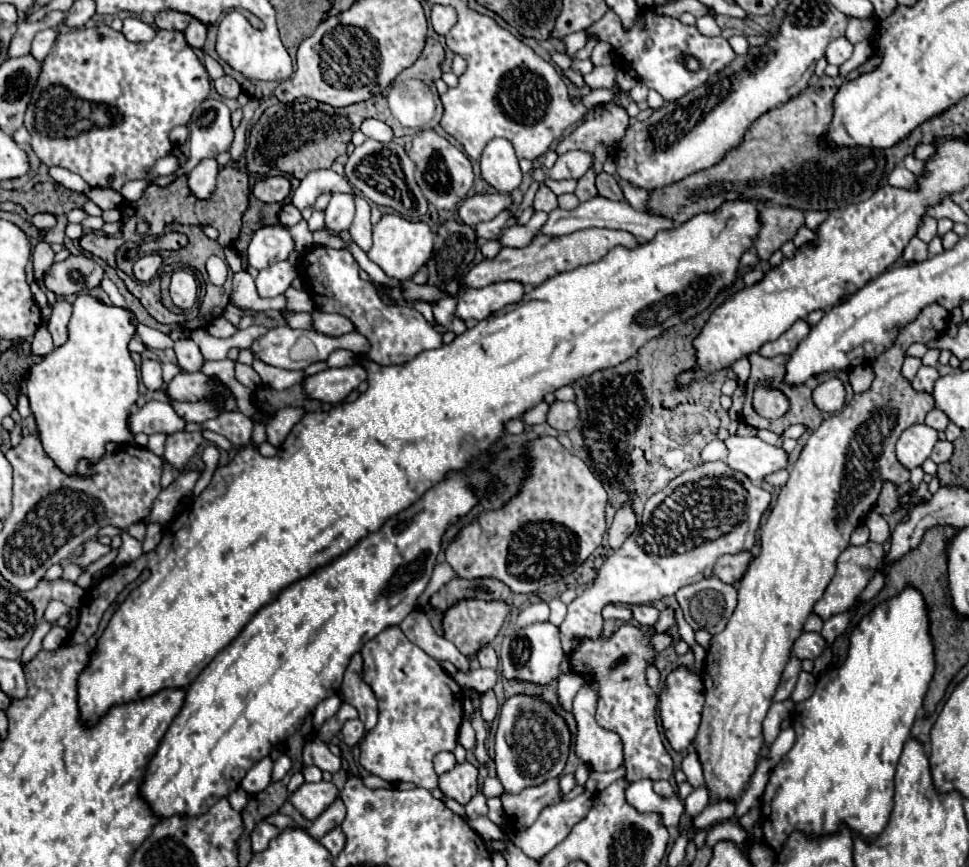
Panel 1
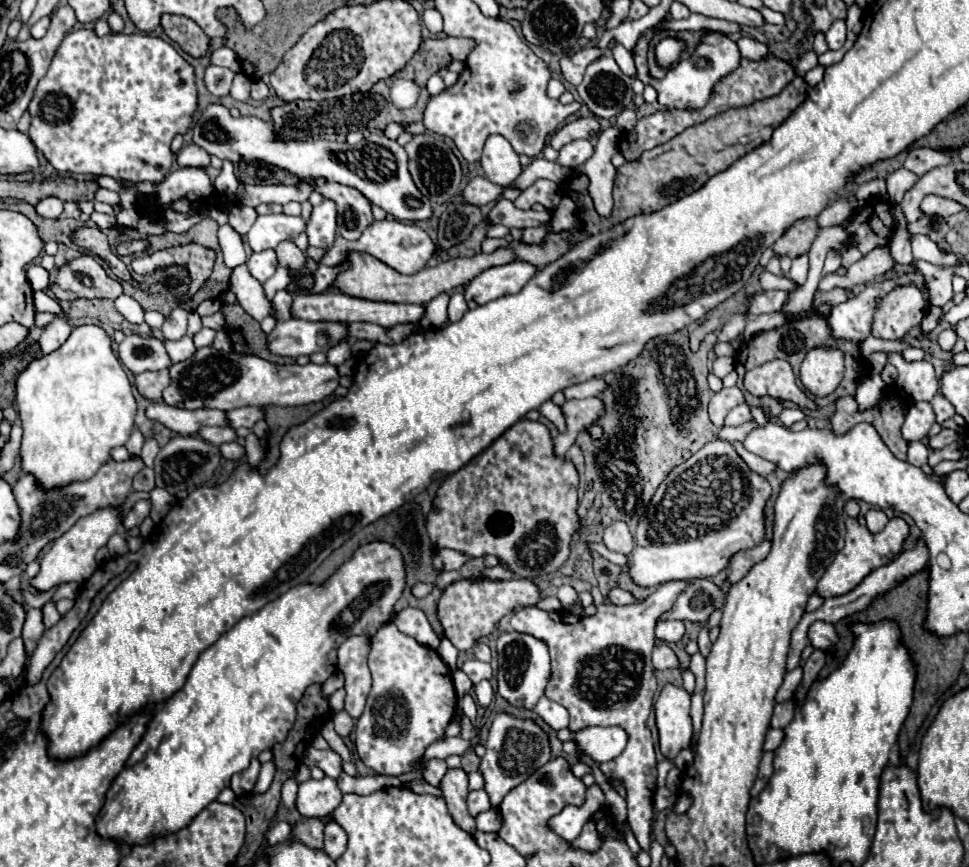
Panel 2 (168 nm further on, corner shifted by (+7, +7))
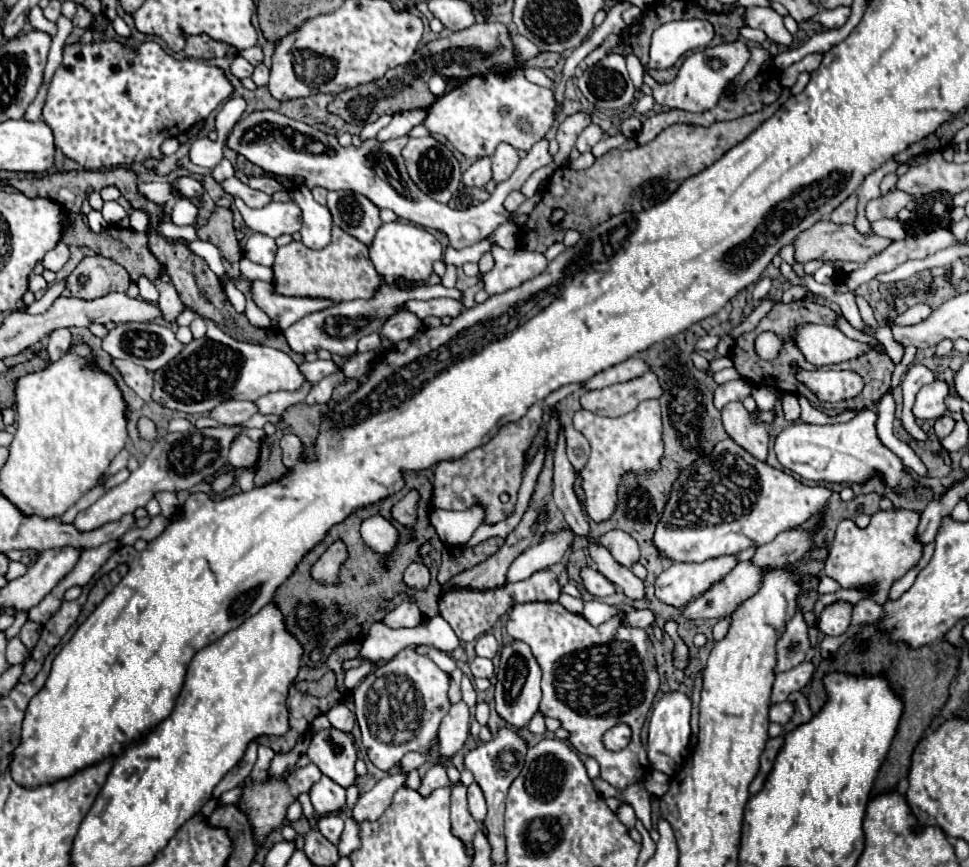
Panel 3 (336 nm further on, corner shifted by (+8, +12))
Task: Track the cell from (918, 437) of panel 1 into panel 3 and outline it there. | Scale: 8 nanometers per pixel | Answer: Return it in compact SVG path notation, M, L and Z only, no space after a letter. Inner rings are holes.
M935 379L933 383L925 385L917 393L913 415L921 421L939 419L947 411L947 407L945 407L945 397L947 395L949 395L949 383L941 381L941 379Z

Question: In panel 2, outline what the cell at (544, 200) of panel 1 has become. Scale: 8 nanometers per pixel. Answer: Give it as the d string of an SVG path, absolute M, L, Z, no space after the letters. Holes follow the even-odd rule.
M536 180L528 190L524 190L516 200L516 208L520 210L530 210L532 204L540 202L544 208L548 210L554 210L560 202L560 190L556 186L556 182L550 182L550 180Z

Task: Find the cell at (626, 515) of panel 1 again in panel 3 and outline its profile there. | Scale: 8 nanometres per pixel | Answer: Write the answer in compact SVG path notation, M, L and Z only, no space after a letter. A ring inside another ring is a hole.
M613 529L609 533L605 533L601 539L599 539L599 545L605 547L613 559L623 565L623 567L631 567L639 561L639 545L637 541L627 535L625 531L619 531L619 529Z

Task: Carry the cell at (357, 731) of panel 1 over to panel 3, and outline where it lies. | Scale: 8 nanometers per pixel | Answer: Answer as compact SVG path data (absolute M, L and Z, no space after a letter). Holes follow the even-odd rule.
M339 703L335 707L331 707L331 711L327 711L327 717L331 721L331 725L339 731L351 731L355 725L355 715L349 711L349 707L345 703Z

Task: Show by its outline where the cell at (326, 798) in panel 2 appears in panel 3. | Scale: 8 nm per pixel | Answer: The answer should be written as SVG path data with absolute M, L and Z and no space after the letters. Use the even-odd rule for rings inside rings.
M321 777L311 793L311 803L319 815L329 815L333 811L341 811L345 807L345 789L331 781L329 777Z

